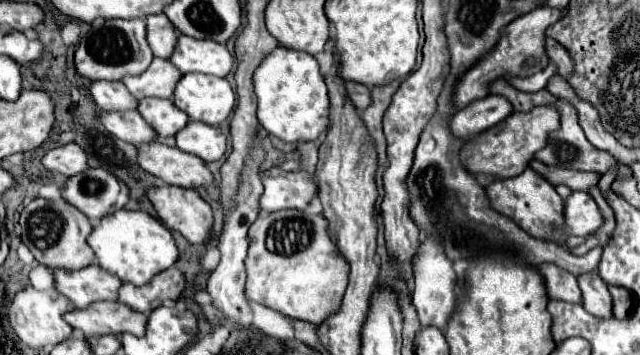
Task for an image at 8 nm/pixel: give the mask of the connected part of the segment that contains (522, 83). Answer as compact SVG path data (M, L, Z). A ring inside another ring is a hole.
M551 64L543 70L543 72L537 72L535 76L527 76L527 78L517 78L517 76L511 76L511 78L505 78L513 88L517 90L523 90L523 92L537 92L537 90L543 90L547 80L555 74L555 68L551 68Z

